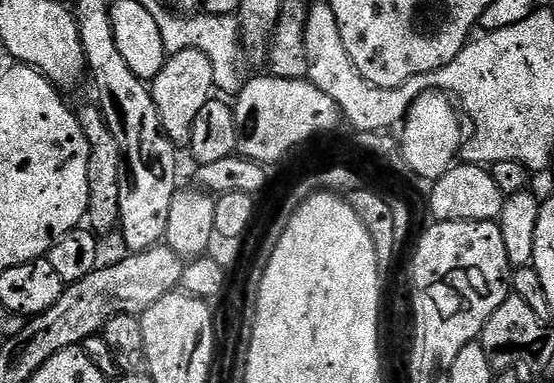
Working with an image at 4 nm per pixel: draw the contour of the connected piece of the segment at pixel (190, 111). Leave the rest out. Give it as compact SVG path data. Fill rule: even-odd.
M180 51L167 56L160 75L156 75L150 85L150 94L154 97L162 129L175 146L182 147L189 142L192 123L196 123L196 115L212 100L214 92L212 63L204 51Z

